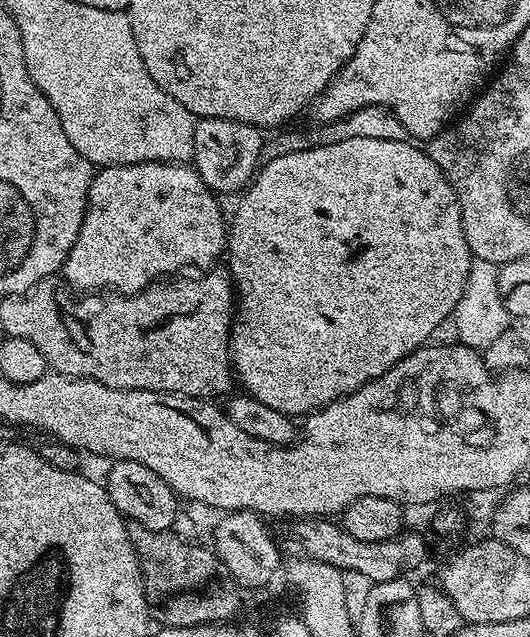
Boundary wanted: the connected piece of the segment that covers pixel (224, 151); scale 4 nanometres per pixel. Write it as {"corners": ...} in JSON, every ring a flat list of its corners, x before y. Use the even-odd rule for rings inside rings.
{"corners":[[202,118,197,121,192,162,203,182,217,195,235,195,251,183,264,153,266,138,260,134,263,134,261,127,225,118]]}

